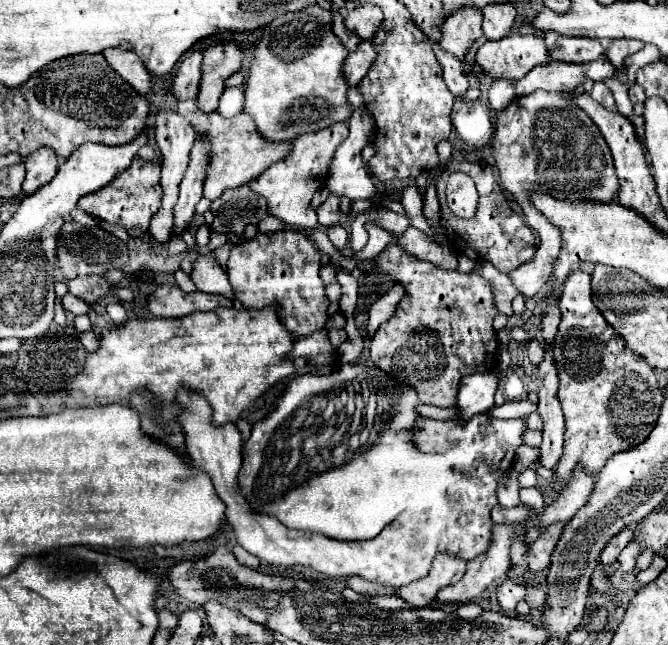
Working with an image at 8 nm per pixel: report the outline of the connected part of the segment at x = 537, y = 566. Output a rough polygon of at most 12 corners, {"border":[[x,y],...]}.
{"border":[[564,524],[542,530],[530,544],[526,566],[530,572],[548,568],[552,548]]}

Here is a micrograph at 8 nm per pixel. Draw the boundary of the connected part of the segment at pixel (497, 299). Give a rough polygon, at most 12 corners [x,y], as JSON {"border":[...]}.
{"border":[[488,262],[474,272],[494,286],[494,304],[500,314],[512,316],[516,288],[504,272]]}

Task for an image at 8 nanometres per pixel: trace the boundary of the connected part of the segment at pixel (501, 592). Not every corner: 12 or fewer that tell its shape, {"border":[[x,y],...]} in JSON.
{"border":[[512,580],[496,588],[498,604],[504,612],[514,612],[524,600],[524,586]]}

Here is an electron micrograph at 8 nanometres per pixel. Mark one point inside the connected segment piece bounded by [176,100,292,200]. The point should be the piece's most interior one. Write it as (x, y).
(237, 155)

